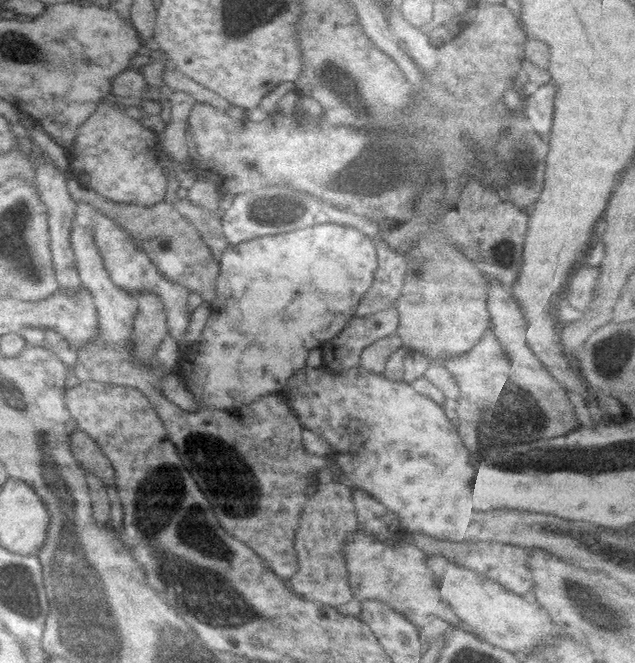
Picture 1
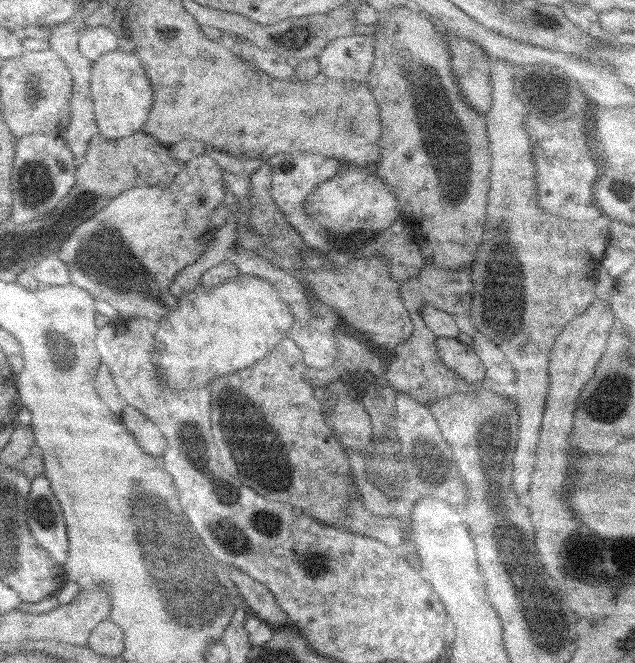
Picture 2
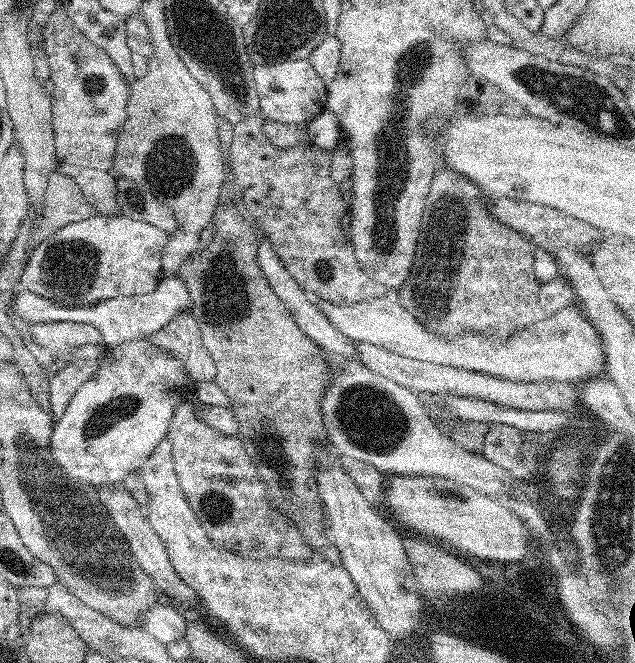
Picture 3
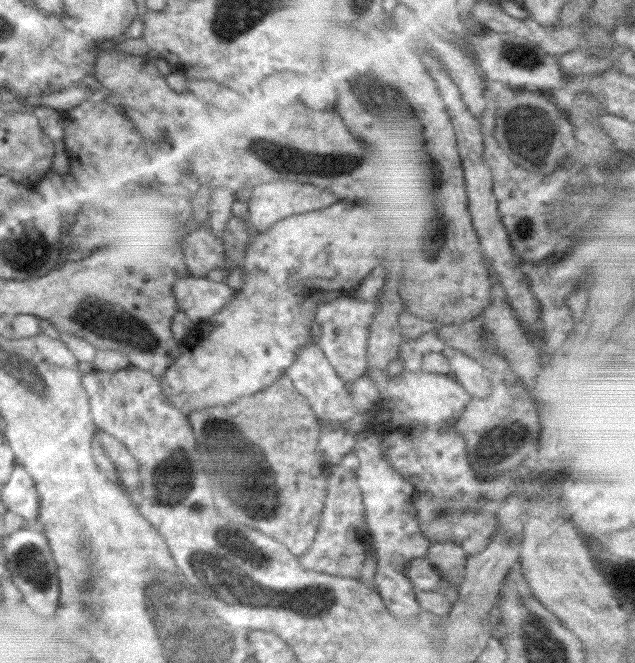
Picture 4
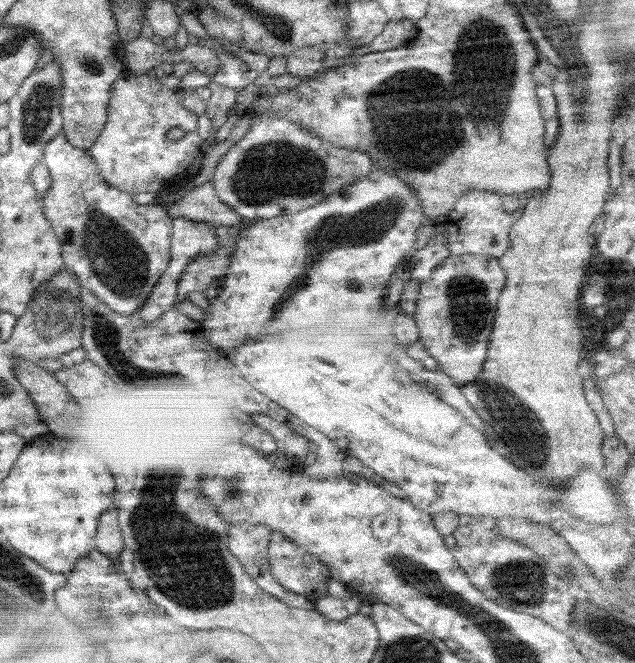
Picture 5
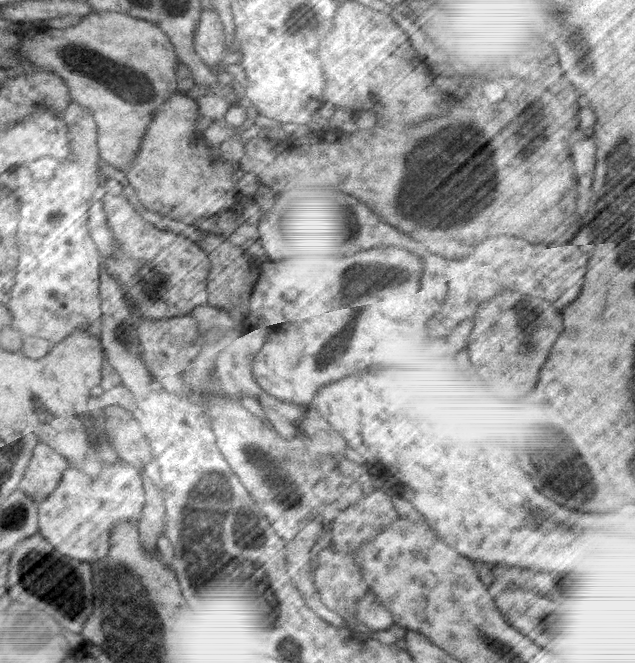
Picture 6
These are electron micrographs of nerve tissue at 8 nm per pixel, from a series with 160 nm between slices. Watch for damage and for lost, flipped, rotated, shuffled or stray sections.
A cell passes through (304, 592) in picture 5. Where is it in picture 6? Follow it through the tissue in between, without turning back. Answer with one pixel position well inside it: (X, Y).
(339, 583)

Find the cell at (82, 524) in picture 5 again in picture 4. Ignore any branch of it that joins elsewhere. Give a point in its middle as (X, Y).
(20, 496)

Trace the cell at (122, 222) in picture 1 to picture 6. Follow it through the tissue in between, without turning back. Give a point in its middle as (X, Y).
(231, 275)

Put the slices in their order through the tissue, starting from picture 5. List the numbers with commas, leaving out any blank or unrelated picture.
5, 6, 1, 4, 2, 3

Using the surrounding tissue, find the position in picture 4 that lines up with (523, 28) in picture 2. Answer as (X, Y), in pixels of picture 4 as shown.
(498, 59)

